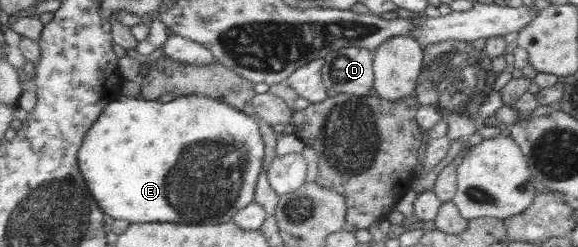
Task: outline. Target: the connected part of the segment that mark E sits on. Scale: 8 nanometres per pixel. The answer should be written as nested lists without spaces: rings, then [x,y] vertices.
[[[188,95],[151,101],[142,97],[122,96],[112,102],[100,115],[94,128],[88,132],[88,138],[80,149],[81,171],[97,197],[104,212],[114,219],[130,220],[136,223],[178,222],[184,225],[221,225],[234,220],[234,217],[256,200],[256,188],[260,174],[264,170],[267,158],[267,145],[262,135],[262,122],[248,111],[240,110],[227,102],[211,96]]]

